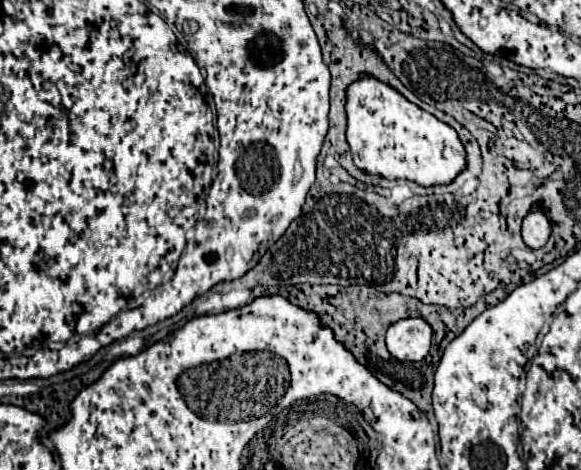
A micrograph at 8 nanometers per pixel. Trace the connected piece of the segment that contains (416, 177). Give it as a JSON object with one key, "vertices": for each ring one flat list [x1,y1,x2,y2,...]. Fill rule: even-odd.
{"vertices":[[364,75,346,89,346,139,354,165,384,179,408,179,422,187,448,185,466,169,466,151,458,133,410,103,394,87]]}

